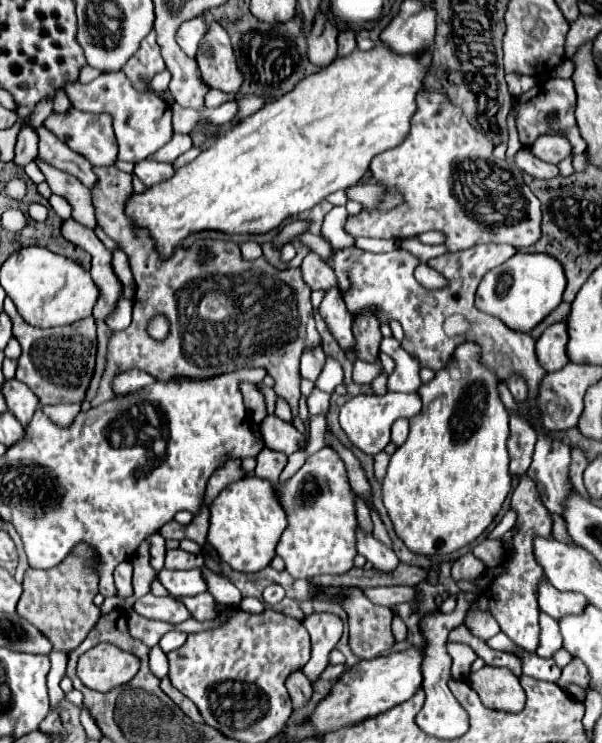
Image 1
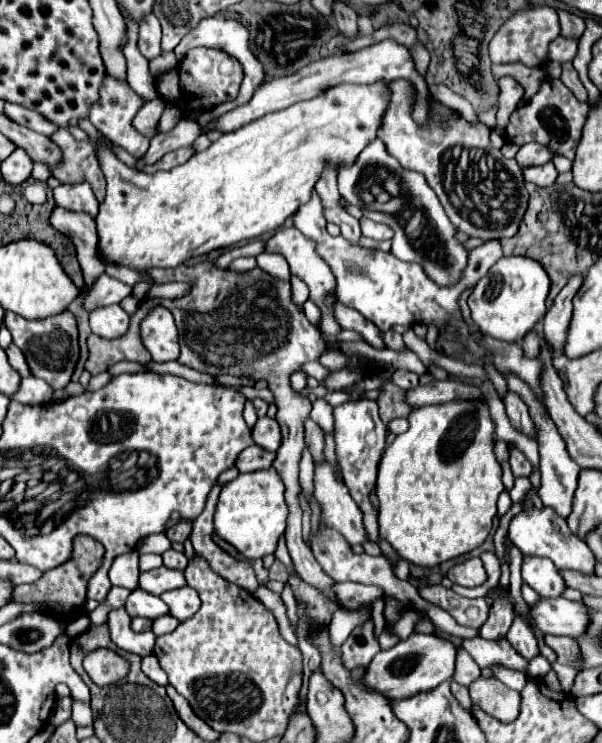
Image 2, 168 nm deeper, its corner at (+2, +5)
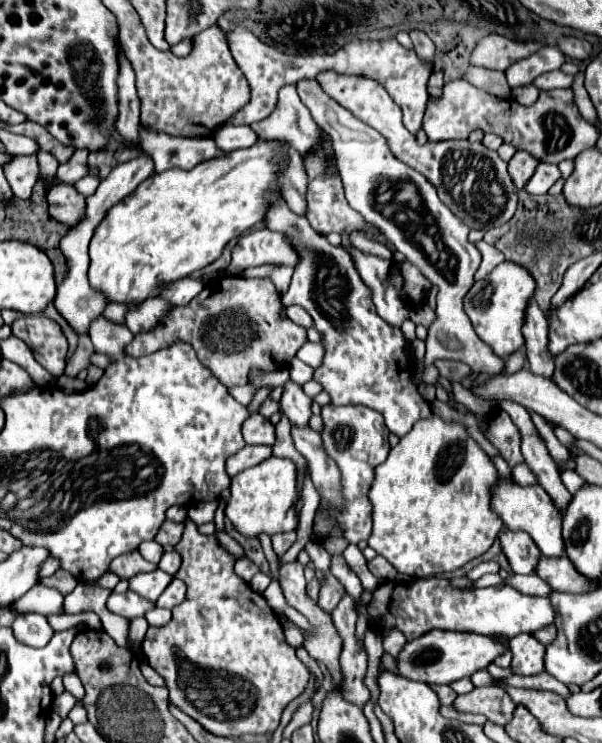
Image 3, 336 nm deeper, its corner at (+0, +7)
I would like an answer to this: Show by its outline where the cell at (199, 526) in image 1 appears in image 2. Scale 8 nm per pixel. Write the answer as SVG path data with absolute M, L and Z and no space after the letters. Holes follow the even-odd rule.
M177 523L167 531L171 541L179 541L179 543L183 543L189 537L189 533L191 533L191 523Z

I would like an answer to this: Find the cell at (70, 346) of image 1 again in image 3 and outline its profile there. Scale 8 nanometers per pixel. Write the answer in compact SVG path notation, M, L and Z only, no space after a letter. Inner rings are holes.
M25 315L13 321L13 335L27 343L33 357L53 377L61 377L67 359L67 339L61 327L45 315Z

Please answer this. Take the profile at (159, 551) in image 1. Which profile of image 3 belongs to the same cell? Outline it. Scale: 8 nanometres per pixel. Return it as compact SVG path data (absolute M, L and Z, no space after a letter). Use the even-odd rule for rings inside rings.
M131 551L131 553L119 555L119 557L115 557L115 559L111 561L111 565L109 565L109 571L115 573L119 579L129 579L129 577L133 577L133 575L137 575L137 573L149 573L149 571L153 571L153 569L157 569L157 565L145 561L145 559L139 555L139 551Z

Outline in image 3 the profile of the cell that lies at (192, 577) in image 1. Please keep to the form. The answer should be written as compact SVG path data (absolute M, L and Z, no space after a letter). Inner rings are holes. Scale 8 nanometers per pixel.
M155 569L151 573L141 573L137 577L129 579L129 591L145 597L147 601L157 601L157 597L165 591L165 587L169 585L173 577L167 575L161 569Z

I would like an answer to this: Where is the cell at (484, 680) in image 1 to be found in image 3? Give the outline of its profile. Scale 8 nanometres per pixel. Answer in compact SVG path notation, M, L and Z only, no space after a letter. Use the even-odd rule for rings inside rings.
M477 687L471 693L459 695L453 707L461 713L481 713L497 725L507 725L517 705L501 687Z

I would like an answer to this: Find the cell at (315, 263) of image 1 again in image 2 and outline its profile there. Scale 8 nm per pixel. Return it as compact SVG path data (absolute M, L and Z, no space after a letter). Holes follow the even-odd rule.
M291 275L291 289L293 289L293 301L301 307L307 301L307 297L309 297L307 283L303 279L299 279L297 275Z

